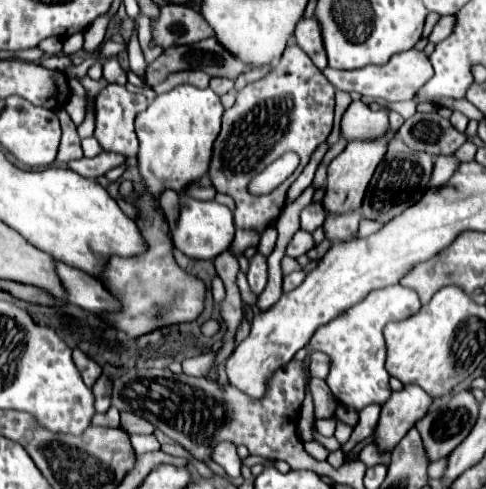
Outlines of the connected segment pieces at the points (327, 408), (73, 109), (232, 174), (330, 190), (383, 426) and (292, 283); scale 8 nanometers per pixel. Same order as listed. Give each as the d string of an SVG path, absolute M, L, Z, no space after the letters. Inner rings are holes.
M311 378L309 383L314 403L314 416L316 419L333 417L333 411L337 407L337 401L333 397L326 381L318 378Z
M75 87L75 95L69 95L69 101L65 103L65 111L69 113L69 117L73 119L75 125L79 125L85 117L85 93L83 87Z
M295 43L285 49L283 57L275 63L267 77L249 83L237 93L235 105L223 113L223 127L215 139L213 157L207 171L217 193L227 193L235 199L237 211L233 215L237 227L255 229L261 233L273 219L279 217L285 207L289 185L299 177L303 167L309 163L311 153L329 137L333 129L333 107L333 85ZM289 151L295 151L301 159L297 171L269 195L251 195L247 191L251 179Z
M387 131L383 137L375 137L375 141L371 139L363 139L363 141L349 141L347 147L331 161L329 169L327 169L327 183L325 183L325 197L323 197L323 207L335 213L343 213L349 209L357 209L361 207L365 189L379 165L379 161L383 159L383 153L387 151L389 139L393 137L393 131Z
M405 385L401 391L395 391L389 401L383 405L381 409L381 417L379 417L379 425L375 429L375 437L377 437L377 445L381 451L395 447L401 437L419 421L425 417L425 413L429 411L433 399L429 397L427 391L423 391L419 385Z
M295 271L295 273L291 273L291 275L287 275L285 279L283 279L283 291L291 291L291 289L295 289L295 287L299 287L301 283L303 283L303 279L305 279L305 271Z

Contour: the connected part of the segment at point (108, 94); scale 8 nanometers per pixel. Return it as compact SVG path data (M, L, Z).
M107 85L95 99L95 137L105 151L121 153L125 157L137 157L139 143L135 135L135 117L147 109L147 99L143 91L129 91L125 85Z

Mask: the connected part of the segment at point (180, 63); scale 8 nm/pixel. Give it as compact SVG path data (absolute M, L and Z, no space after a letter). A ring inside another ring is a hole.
M209 37L193 45L165 49L159 59L147 67L147 81L153 87L169 73L183 69L201 69L211 77L227 77L235 81L245 69L249 69L249 65L233 57L233 53L227 53L215 37Z

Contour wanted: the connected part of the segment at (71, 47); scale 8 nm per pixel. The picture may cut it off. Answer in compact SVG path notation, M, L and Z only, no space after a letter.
M75 33L75 35L69 35L65 41L63 41L63 53L65 55L73 55L73 53L77 53L79 49L81 49L81 45L83 45L83 37L81 37L83 33Z

